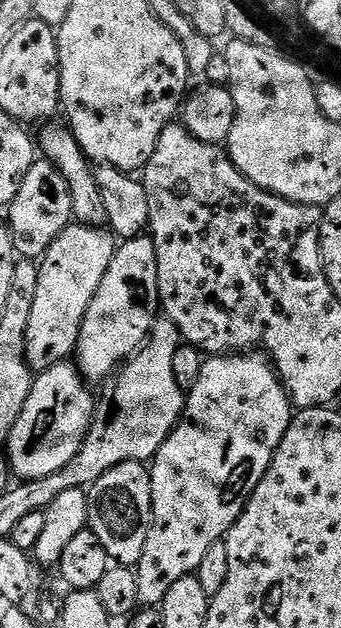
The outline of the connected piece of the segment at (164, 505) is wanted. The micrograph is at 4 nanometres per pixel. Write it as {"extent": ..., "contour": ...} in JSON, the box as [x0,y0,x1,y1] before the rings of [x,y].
{"extent":[135,354,292,605],"contour":[[[215,354],[204,359],[201,366],[201,378],[197,378],[195,385],[186,393],[185,407],[179,425],[169,434],[169,438],[161,446],[161,450],[157,450],[154,460],[150,461],[149,464],[151,474],[151,529],[149,530],[149,538],[145,538],[145,550],[135,568],[137,598],[140,605],[162,605],[165,594],[169,594],[170,588],[176,582],[181,582],[181,578],[194,576],[198,573],[201,558],[205,558],[209,546],[220,543],[226,537],[227,531],[233,526],[233,522],[237,522],[237,518],[241,518],[253,490],[257,490],[261,478],[265,478],[265,470],[269,470],[269,466],[273,462],[273,454],[277,450],[281,438],[285,438],[285,430],[291,425],[292,415],[291,397],[287,395],[287,389],[284,388],[282,380],[279,379],[279,373],[276,372],[274,363],[266,355]]]}

